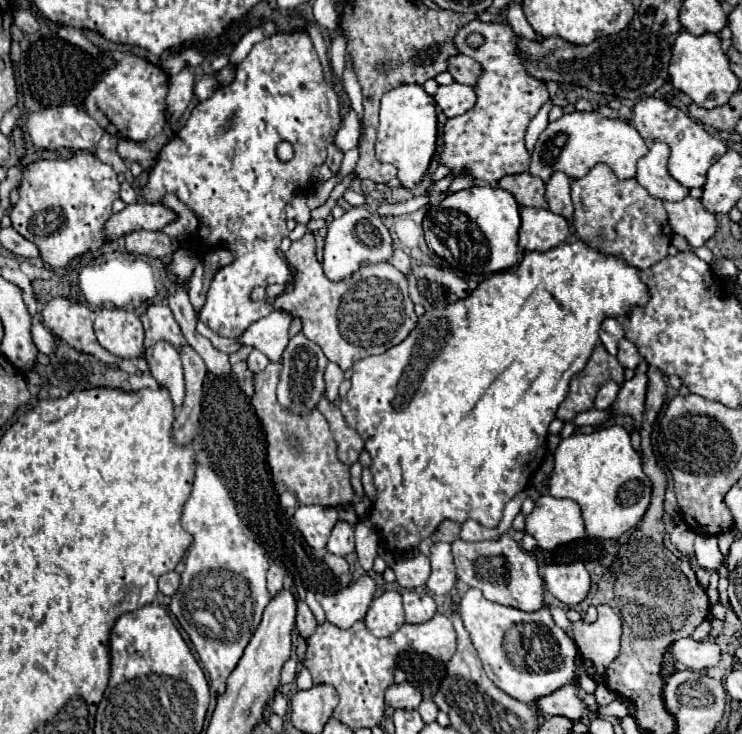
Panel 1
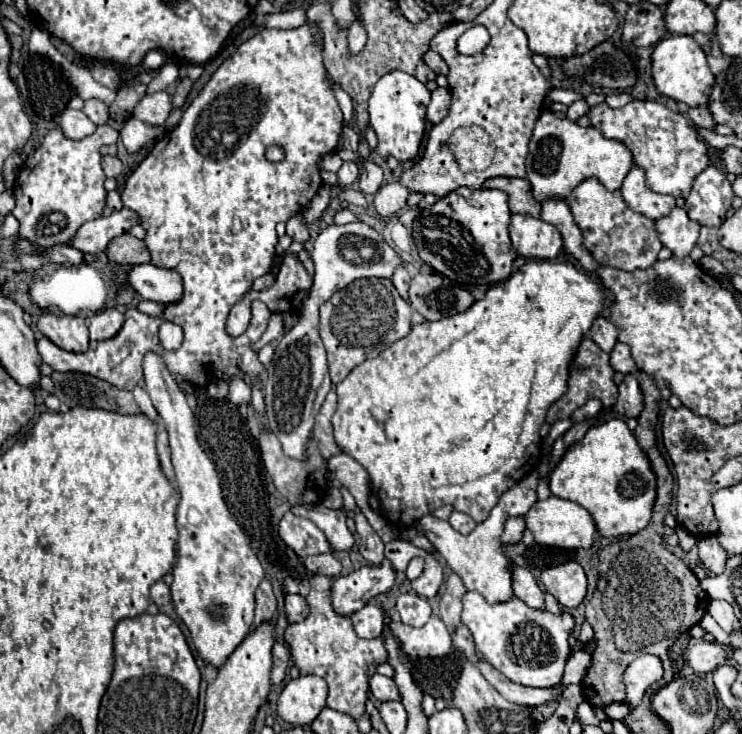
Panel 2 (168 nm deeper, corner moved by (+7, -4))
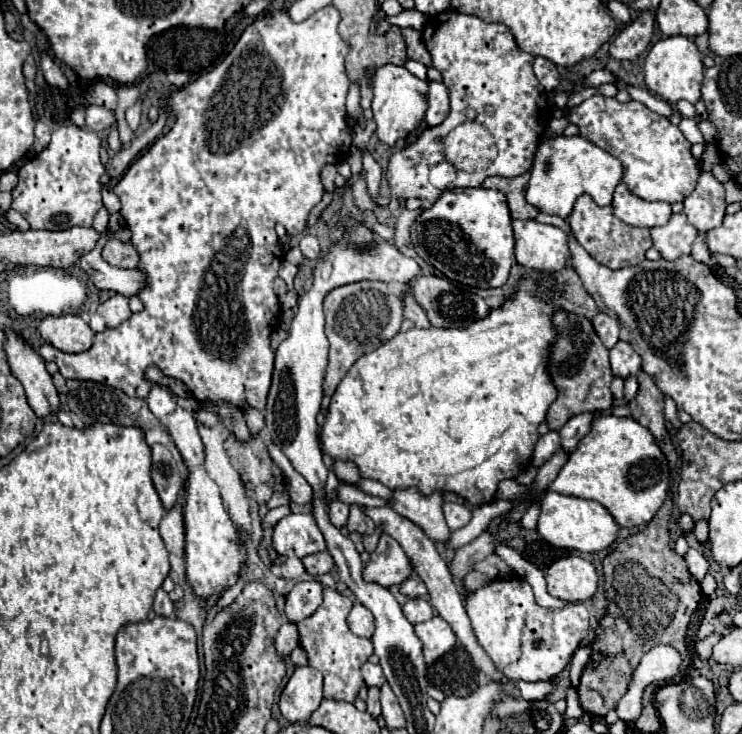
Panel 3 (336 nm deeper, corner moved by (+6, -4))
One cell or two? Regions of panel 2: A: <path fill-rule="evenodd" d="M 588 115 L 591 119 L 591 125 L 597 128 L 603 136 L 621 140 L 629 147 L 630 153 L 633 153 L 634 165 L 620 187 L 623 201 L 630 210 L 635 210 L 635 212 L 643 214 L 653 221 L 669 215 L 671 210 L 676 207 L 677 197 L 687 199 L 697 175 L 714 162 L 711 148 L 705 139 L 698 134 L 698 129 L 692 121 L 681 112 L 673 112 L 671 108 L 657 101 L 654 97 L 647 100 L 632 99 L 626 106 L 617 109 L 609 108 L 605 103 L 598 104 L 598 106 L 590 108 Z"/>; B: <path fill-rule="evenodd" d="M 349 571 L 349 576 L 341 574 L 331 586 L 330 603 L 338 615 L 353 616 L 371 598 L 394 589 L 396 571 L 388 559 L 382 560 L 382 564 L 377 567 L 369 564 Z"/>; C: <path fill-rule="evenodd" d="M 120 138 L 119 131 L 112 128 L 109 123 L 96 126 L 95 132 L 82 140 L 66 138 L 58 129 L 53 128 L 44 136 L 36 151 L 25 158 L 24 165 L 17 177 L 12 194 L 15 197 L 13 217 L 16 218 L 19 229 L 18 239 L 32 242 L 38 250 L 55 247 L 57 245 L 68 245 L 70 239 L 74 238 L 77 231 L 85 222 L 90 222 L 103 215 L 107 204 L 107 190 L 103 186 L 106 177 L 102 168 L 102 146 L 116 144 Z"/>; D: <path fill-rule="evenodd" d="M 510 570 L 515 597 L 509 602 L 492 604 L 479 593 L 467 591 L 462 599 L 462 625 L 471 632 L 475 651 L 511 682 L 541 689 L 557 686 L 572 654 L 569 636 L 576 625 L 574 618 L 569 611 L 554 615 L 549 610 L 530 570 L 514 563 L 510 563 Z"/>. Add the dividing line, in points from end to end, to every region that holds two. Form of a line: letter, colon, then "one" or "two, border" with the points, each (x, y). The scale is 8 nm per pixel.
A: two, border (634, 165), (644, 170), (645, 182), (651, 189), (669, 193), (675, 199)
B: one
C: one
D: two, border (515, 597), (518, 597), (534, 609), (548, 610)

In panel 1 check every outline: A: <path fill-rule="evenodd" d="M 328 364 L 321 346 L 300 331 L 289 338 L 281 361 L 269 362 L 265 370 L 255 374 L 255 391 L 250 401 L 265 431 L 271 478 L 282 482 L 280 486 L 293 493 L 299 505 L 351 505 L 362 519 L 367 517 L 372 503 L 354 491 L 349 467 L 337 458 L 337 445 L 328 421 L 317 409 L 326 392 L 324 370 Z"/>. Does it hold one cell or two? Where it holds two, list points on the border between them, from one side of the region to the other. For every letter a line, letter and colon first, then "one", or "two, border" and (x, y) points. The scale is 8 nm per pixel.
A: two, border (281, 361), (276, 383), (277, 401), (290, 412), (300, 416), (317, 409)

